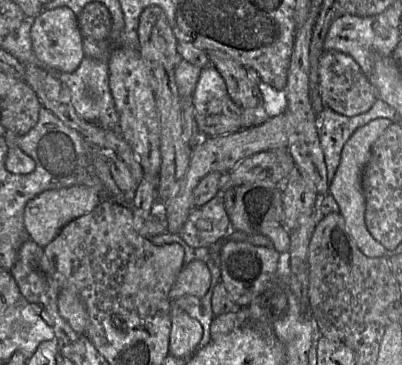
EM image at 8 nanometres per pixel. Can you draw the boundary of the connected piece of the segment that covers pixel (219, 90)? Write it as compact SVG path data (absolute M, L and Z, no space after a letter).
M212 64L203 68L193 94L196 124L200 125L201 121L208 116L208 103L212 99L227 96L229 95L226 83L218 70Z

